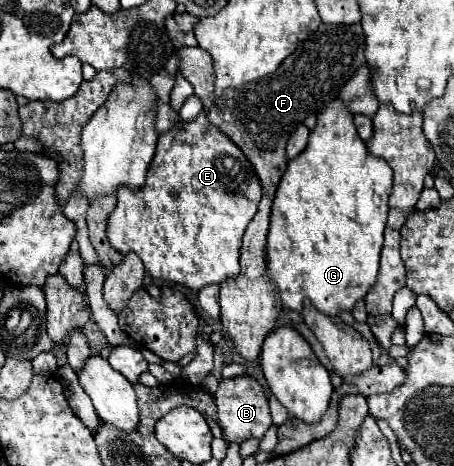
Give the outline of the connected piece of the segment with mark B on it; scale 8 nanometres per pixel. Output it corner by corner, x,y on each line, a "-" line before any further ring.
239,375
235,379
225,379
219,383
219,389
215,393
217,403
217,421
223,431
223,439
227,443
241,443
247,439
261,439
265,431
273,425
267,397
263,395
261,385
247,375

